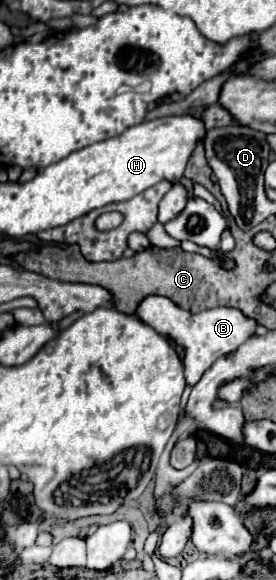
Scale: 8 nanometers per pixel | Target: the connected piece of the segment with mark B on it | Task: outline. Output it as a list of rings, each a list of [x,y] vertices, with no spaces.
[[[163,296],[145,298],[139,304],[137,316],[145,324],[155,328],[159,334],[171,336],[175,342],[179,342],[185,348],[183,364],[185,364],[185,380],[189,382],[189,386],[195,386],[201,380],[203,372],[207,372],[217,358],[237,350],[257,328],[255,320],[243,318],[243,314],[239,314],[239,310],[235,310],[235,308],[211,308],[211,310],[203,310],[199,314],[191,314]]]

